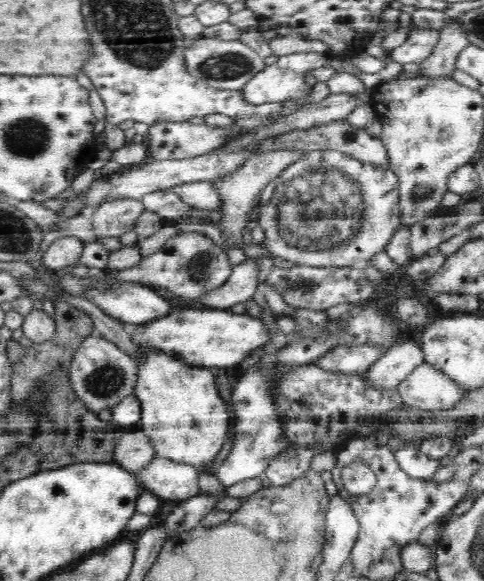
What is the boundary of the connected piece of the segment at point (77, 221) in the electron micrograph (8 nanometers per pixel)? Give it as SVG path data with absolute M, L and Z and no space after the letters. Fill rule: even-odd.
M99 204L86 206L76 216L64 218L58 228L44 232L44 240L40 246L41 252L46 253L48 246L60 238L75 237L84 244L96 242L98 237L93 231L91 217L98 208Z

